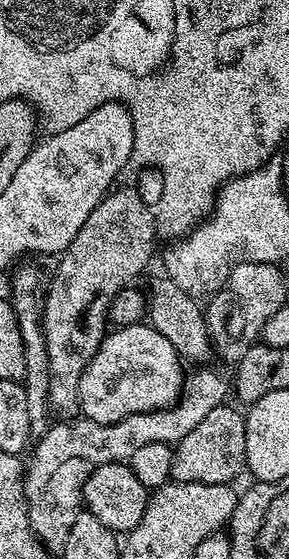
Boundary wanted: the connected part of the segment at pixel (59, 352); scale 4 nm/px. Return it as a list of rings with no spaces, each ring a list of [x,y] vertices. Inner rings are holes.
[[[121,187],[112,190],[89,213],[81,233],[58,256],[55,276],[49,279],[45,291],[43,332],[51,370],[47,398],[50,410],[60,411],[63,417],[79,411],[79,378],[88,358],[97,353],[103,336],[108,334],[107,310],[113,297],[150,265],[155,251],[156,212],[147,208],[137,188]]]

